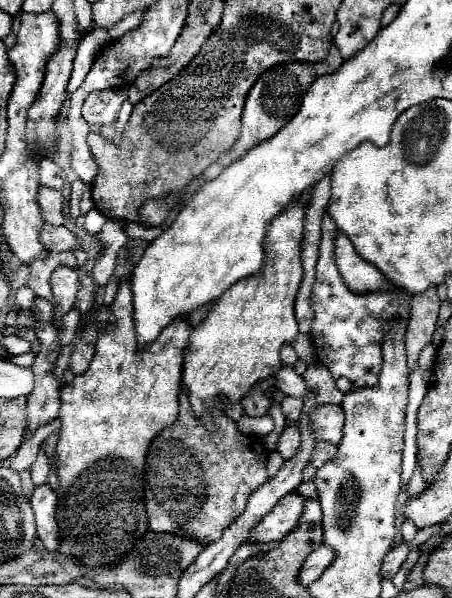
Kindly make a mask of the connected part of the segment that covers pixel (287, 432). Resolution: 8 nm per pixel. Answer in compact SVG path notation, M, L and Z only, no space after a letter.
M288 424L284 428L284 432L278 438L278 452L282 454L284 460L288 460L288 456L292 456L292 452L296 452L296 448L300 448L300 434L298 434L298 426L296 424Z

